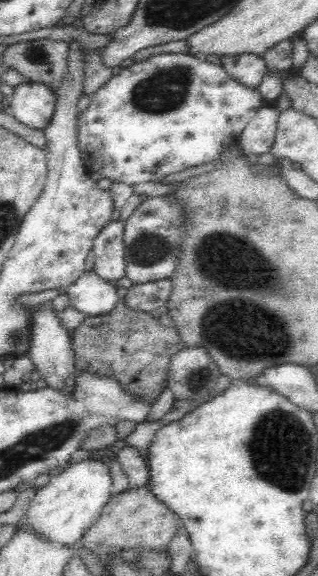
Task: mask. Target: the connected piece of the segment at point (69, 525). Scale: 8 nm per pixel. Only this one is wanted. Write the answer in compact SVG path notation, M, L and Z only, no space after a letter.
M103 460L69 462L59 470L59 474L50 476L47 485L35 492L27 518L18 529L28 527L55 544L74 545L86 530L98 522L104 506L112 498L111 478L110 467Z

